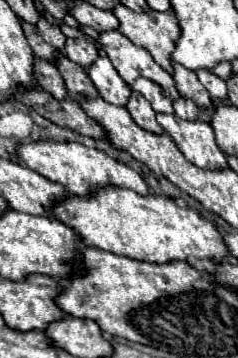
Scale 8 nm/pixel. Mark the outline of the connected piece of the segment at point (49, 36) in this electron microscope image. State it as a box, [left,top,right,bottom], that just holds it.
[37,16,65,50]

